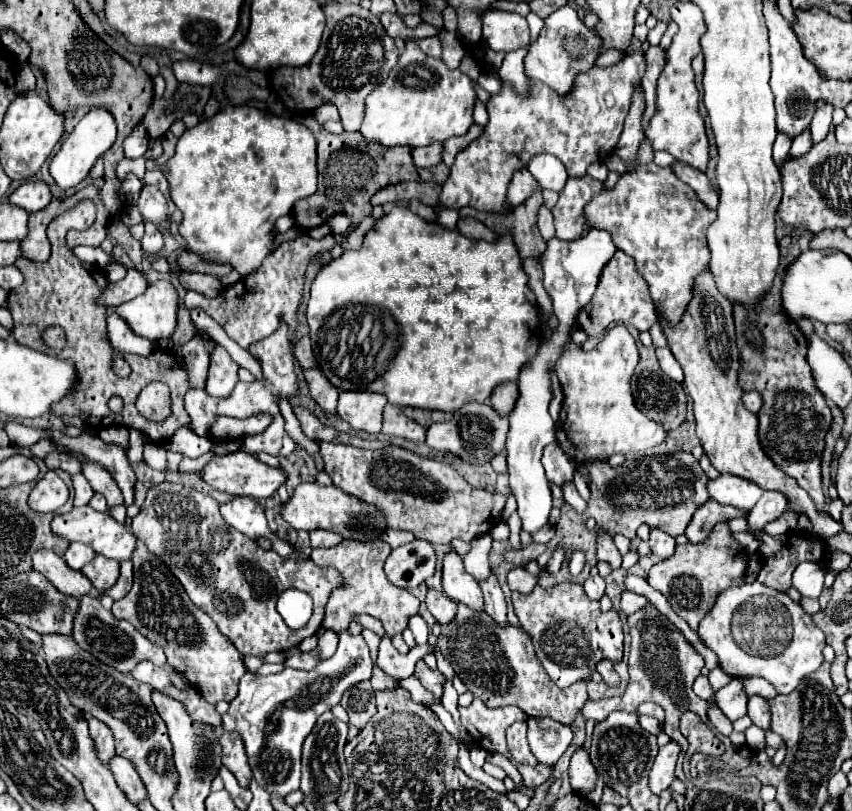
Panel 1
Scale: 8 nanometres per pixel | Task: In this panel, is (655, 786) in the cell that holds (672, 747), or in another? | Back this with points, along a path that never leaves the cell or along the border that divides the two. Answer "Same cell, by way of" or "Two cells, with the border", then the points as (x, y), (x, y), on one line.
Same cell, by way of (664, 757)

